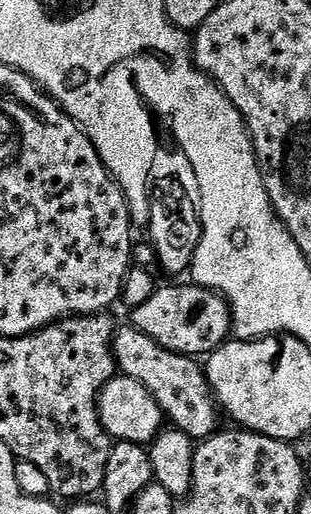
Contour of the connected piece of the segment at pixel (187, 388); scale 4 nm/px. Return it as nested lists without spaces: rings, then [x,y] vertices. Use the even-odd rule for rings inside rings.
[[[130,325],[120,326],[116,330],[111,352],[115,355],[118,374],[141,381],[141,385],[153,393],[153,401],[157,401],[163,410],[164,420],[174,430],[185,433],[193,441],[207,439],[220,430],[221,408],[211,394],[206,370],[200,364],[198,367],[195,364],[198,362],[192,356],[173,353]]]

